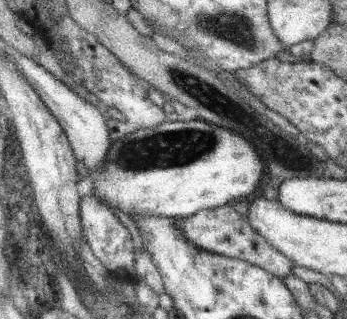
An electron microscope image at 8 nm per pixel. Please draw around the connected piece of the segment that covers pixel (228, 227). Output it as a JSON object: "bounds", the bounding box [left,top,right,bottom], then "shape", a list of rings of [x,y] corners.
{"bounds":[175,204,296,278],"shape":[[[229,204],[206,208],[194,213],[190,217],[175,218],[175,227],[179,233],[194,246],[207,250],[210,253],[224,255],[232,259],[242,259],[247,263],[260,267],[272,275],[282,278],[286,275],[294,275],[292,269],[296,266],[282,256],[275,247],[266,241],[248,222],[240,211]]]}

